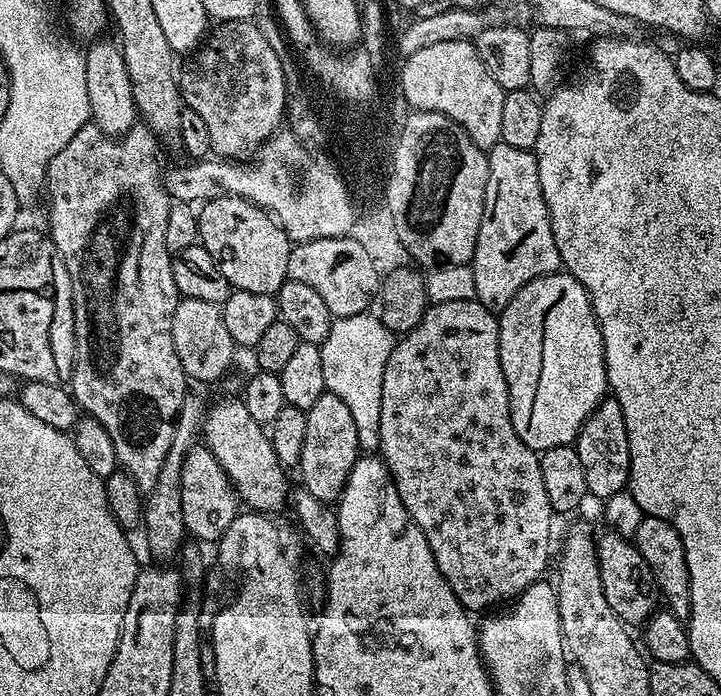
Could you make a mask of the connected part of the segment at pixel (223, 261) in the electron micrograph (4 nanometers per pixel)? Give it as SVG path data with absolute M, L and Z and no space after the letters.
M219 196L207 201L199 209L198 215L198 242L210 254L210 258L214 258L218 270L222 270L229 286L242 292L275 297L276 291L288 279L288 259L294 247L293 241L289 240L283 228L263 208L241 196Z

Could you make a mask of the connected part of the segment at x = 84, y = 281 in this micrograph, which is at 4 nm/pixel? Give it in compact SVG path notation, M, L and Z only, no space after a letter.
M89 122L54 154L46 173L46 192L48 188L48 228L58 254L64 259L66 274L70 274L70 294L72 295L72 313L74 314L74 338L76 353L72 363L72 379L70 391L76 400L76 407L81 413L92 416L110 434L110 442L114 442L114 454L118 454L118 465L138 485L141 493L154 490L154 481L162 470L162 462L166 462L166 454L170 454L170 442L176 429L176 415L184 404L184 397L189 395L190 381L182 370L182 362L178 362L178 354L174 350L172 337L172 319L176 303L182 299L178 286L174 286L174 270L172 269L173 253L166 250L166 217L170 214L170 206L174 203L164 189L162 167L160 168L161 141L148 129L147 124L137 122L125 136L108 136L97 124Z

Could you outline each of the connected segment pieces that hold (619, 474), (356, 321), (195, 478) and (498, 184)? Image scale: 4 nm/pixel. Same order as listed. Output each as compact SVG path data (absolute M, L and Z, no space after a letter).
M615 398L601 400L599 406L586 418L576 436L575 448L586 473L586 486L589 495L605 500L627 489L630 474L630 442L626 438L626 418L622 418L622 406Z
M371 311L333 319L330 334L320 345L322 354L322 378L327 391L334 393L354 417L358 426L358 442L361 449L376 450L380 446L382 426L382 374L386 374L386 362L390 362L392 347L397 337Z
M197 442L182 458L182 522L184 531L193 541L219 541L226 526L242 511L242 501L228 480L226 470L218 466L218 458L203 443Z
M501 142L487 149L486 155L488 177L484 209L470 267L475 299L487 308L503 310L526 282L559 272L562 265L546 198L542 194L542 182L538 182L535 151Z

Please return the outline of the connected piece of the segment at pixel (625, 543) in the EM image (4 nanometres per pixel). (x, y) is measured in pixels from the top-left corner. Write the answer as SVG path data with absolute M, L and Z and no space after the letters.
M604 530L601 536L595 537L595 541L596 557L600 563L602 594L606 594L610 610L614 610L614 614L618 614L618 618L629 626L647 624L648 619L658 610L662 597L654 582L650 566L646 566L646 558L642 558L642 554L629 537L619 536L617 532Z

